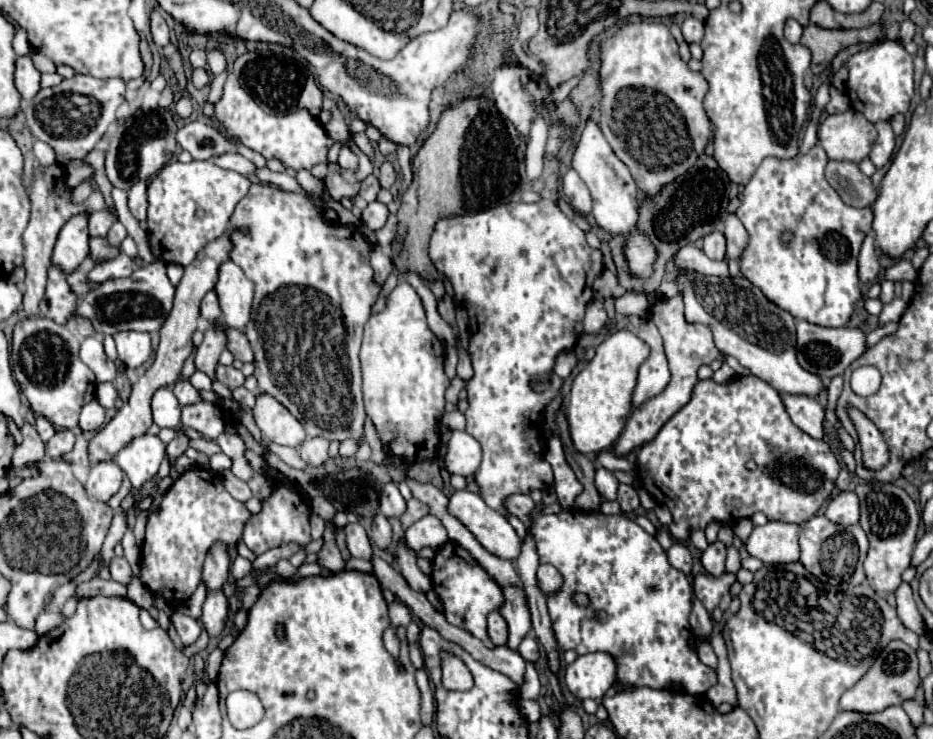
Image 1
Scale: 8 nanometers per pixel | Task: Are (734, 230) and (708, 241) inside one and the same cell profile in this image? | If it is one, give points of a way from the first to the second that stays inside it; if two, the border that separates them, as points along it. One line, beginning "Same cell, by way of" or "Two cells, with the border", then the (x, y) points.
Two cells, with the border (721, 229), (724, 232), (726, 238), (726, 251), (724, 255), (724, 261)

